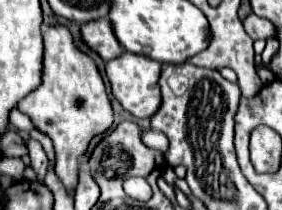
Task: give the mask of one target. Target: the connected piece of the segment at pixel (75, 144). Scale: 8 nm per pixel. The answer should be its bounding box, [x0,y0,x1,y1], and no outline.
[17,26,113,192]

